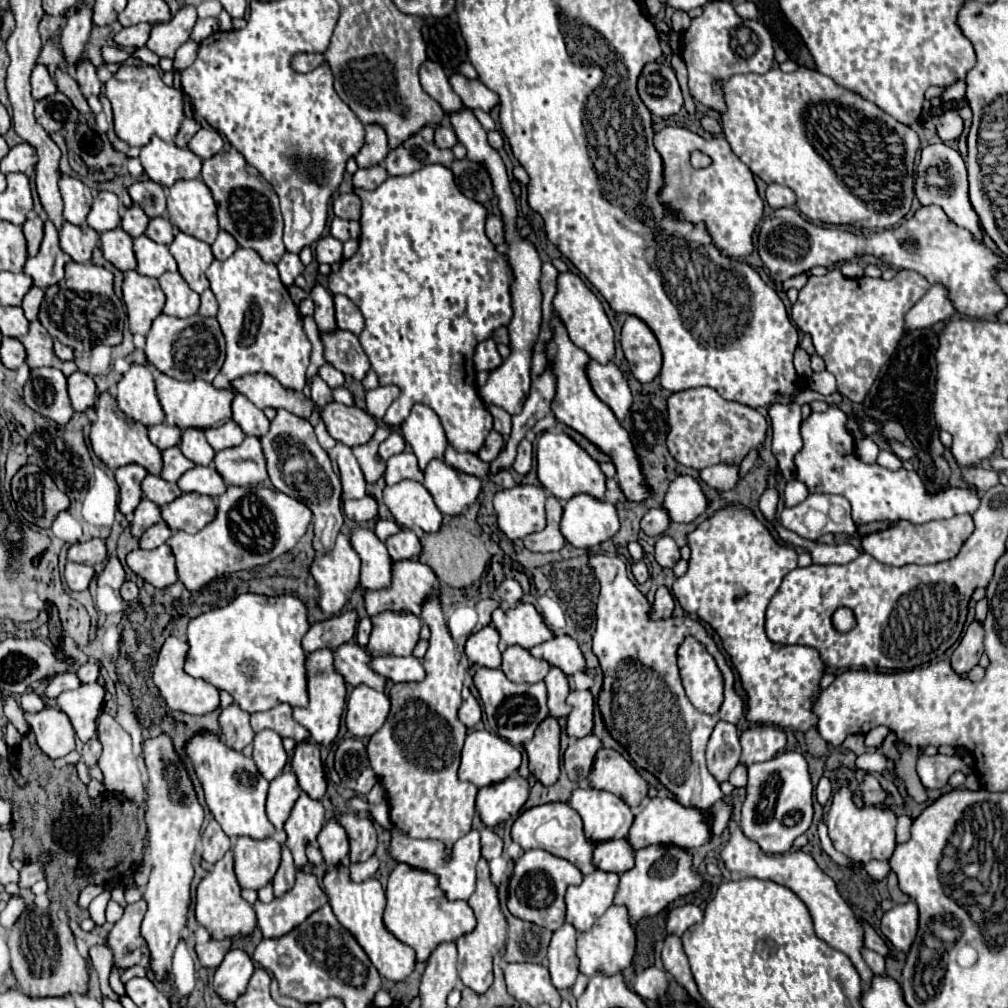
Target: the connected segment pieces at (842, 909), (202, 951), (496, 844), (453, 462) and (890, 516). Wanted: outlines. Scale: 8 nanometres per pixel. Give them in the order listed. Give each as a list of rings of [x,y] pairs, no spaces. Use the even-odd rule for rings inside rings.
[[[729,820],[729,840],[725,844],[725,848],[721,850],[721,860],[725,864],[725,868],[729,872],[737,872],[739,876],[753,876],[753,878],[761,878],[761,880],[773,880],[781,886],[791,888],[807,906],[807,910],[811,912],[813,924],[815,924],[815,934],[825,940],[829,946],[837,948],[839,952],[847,954],[853,962],[853,966],[857,968],[861,980],[865,984],[869,984],[873,972],[869,970],[869,966],[865,964],[863,956],[861,956],[861,948],[863,948],[863,928],[859,928],[857,916],[853,914],[853,910],[847,906],[847,902],[839,896],[835,882],[815,864],[815,860],[801,852],[801,850],[793,850],[787,854],[777,854],[777,856],[767,856],[757,842],[749,840],[737,822]]]
[[[209,940],[205,944],[197,944],[195,952],[197,952],[197,958],[199,958],[201,966],[203,968],[217,968],[223,962],[225,954],[229,952],[231,944],[233,944],[233,940],[221,940],[221,942],[219,940]]]
[[[483,828],[483,830],[481,830],[481,856],[483,856],[485,860],[491,860],[491,858],[501,856],[501,850],[503,850],[501,838],[499,838],[493,830]]]
[[[447,446],[445,462],[447,462],[453,470],[457,470],[457,472],[465,472],[465,474],[477,476],[479,480],[487,478],[489,464],[483,464],[483,462],[479,460],[479,456],[475,456],[475,454],[461,454],[461,452],[455,452],[455,448]]]
[[[829,404],[825,412],[811,412],[801,424],[803,448],[793,458],[795,478],[809,486],[809,492],[843,494],[853,508],[853,522],[857,526],[877,520],[907,520],[911,524],[925,524],[931,520],[951,518],[953,514],[973,514],[979,508],[979,498],[969,488],[945,488],[939,496],[931,496],[917,472],[905,468],[893,472],[879,464],[865,464],[855,454],[855,440],[845,428],[847,416],[839,406]]]

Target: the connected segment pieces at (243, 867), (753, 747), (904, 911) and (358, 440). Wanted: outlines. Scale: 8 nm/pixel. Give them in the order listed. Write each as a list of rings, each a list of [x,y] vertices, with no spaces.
[[[237,838],[233,844],[233,858],[239,886],[253,890],[263,888],[279,868],[279,848],[281,844],[273,838]]]
[[[769,724],[749,726],[741,734],[743,754],[741,754],[739,764],[751,766],[757,762],[767,762],[767,760],[775,758],[775,754],[781,752],[785,748],[785,744],[787,744],[785,730],[781,730],[777,726],[769,726]]]
[[[913,900],[907,904],[896,904],[889,912],[883,914],[881,932],[899,952],[907,954],[917,936],[917,920],[919,912]]]
[[[329,402],[319,408],[319,416],[327,426],[327,432],[337,440],[347,446],[355,444],[365,444],[377,424],[375,418],[369,416],[365,410],[357,406],[345,406],[339,402]]]

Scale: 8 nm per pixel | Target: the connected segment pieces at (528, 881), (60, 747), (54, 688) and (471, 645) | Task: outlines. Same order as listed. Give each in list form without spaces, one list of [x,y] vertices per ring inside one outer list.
[[[527,850],[517,862],[509,880],[507,908],[513,916],[539,924],[549,930],[557,930],[565,924],[565,890],[571,884],[581,884],[581,872],[567,860],[557,858],[545,850]]]
[[[47,706],[39,714],[25,714],[25,718],[37,736],[39,748],[49,758],[63,758],[75,750],[75,730],[59,708]]]
[[[67,672],[67,674],[63,674],[63,676],[55,676],[51,682],[49,682],[49,686],[45,688],[45,692],[43,692],[43,696],[45,696],[45,700],[51,700],[53,698],[57,698],[61,692],[65,692],[65,690],[75,690],[79,686],[79,678],[75,676],[75,672]]]
[[[489,624],[469,636],[469,640],[465,644],[465,654],[473,664],[479,664],[485,668],[499,668],[501,652],[499,652],[497,644],[499,644],[499,634]]]

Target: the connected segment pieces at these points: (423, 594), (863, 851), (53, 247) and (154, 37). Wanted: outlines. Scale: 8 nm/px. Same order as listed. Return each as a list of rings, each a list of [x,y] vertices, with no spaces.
[[[419,560],[393,562],[393,580],[389,588],[365,590],[367,614],[379,614],[385,610],[413,612],[419,616],[419,608],[427,596],[439,594],[439,580],[431,576],[431,568]]]
[[[843,782],[843,788],[833,796],[833,804],[827,814],[827,828],[833,846],[851,858],[853,862],[867,864],[869,860],[889,860],[895,850],[895,824],[897,816],[887,808],[859,808],[853,804],[853,794]]]
[[[45,218],[45,236],[43,236],[39,254],[33,258],[27,258],[23,272],[31,276],[35,286],[45,290],[63,278],[63,264],[67,264],[67,260],[71,258],[59,248],[57,228],[49,218]]]
[[[183,6],[169,22],[159,22],[153,26],[147,40],[147,48],[157,56],[173,58],[177,48],[189,40],[189,34],[195,26],[197,12],[193,6]]]

